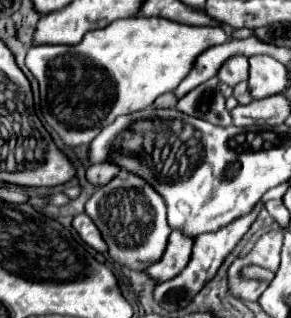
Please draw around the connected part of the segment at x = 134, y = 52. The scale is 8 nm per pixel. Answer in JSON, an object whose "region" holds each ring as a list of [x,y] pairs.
{"region":[[[122,18],[114,20],[106,28],[88,32],[84,40],[76,46],[32,46],[26,56],[26,66],[34,74],[40,86],[40,108],[42,108],[42,124],[52,128],[68,148],[88,146],[98,132],[116,120],[116,116],[132,114],[152,106],[154,100],[164,94],[176,90],[176,86],[190,72],[194,58],[212,44],[224,44],[228,34],[222,26],[186,26],[166,18]]]}

